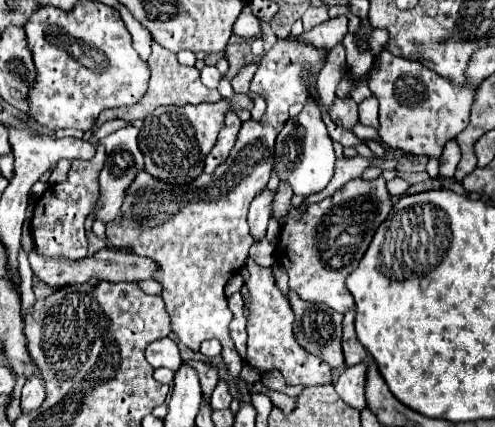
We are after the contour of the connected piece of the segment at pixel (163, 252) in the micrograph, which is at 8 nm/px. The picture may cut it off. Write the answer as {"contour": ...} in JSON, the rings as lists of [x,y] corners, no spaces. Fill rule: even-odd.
{"contour":[[[293,37],[277,39],[261,57],[259,69],[251,81],[251,91],[267,101],[267,111],[261,121],[249,119],[241,125],[229,159],[213,175],[201,173],[201,177],[187,187],[171,187],[141,171],[121,207],[125,217],[123,223],[107,225],[107,239],[111,245],[133,247],[137,255],[149,257],[161,265],[155,279],[163,285],[161,297],[165,299],[173,333],[179,341],[193,351],[197,351],[199,343],[205,339],[215,337],[221,341],[225,365],[229,373],[239,379],[241,401],[251,401],[251,397],[247,395],[247,383],[239,377],[243,361],[229,335],[233,313],[227,307],[223,289],[231,275],[243,265],[253,245],[247,213],[251,201],[267,187],[271,177],[275,137],[283,129],[293,103],[309,101],[309,93],[319,101],[313,77],[323,69],[325,59],[325,49],[317,49]],[[303,71],[307,71],[307,75]]]}

